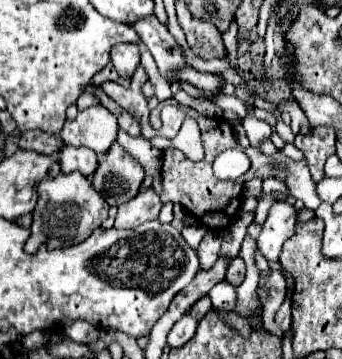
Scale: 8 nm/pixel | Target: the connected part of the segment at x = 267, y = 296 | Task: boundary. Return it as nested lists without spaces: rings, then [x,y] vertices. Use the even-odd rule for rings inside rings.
[[[272,270],[270,274],[272,274],[270,278],[262,278],[258,284],[259,288],[264,288],[262,290],[263,326],[268,331],[268,334],[280,338],[282,330],[274,324],[274,314],[276,314],[276,310],[279,310],[285,299],[286,284],[284,284],[284,278],[282,278],[280,272]]]

